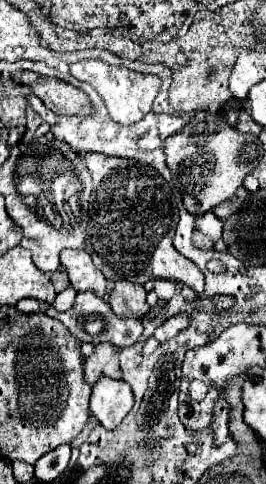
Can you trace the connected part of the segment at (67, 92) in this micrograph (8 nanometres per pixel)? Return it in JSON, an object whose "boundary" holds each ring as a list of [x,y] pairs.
{"boundary":[[[22,72],[22,84],[30,86],[32,94],[36,94],[44,102],[44,106],[54,114],[60,114],[60,116],[92,114],[90,98],[82,90],[58,78],[46,78],[34,72]]]}

